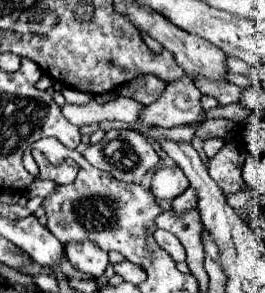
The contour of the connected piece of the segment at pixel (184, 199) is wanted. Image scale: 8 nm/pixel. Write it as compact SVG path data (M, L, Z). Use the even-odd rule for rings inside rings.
M187 188L183 194L179 194L175 200L173 200L173 210L175 214L183 214L191 208L197 206L197 190L195 188Z

